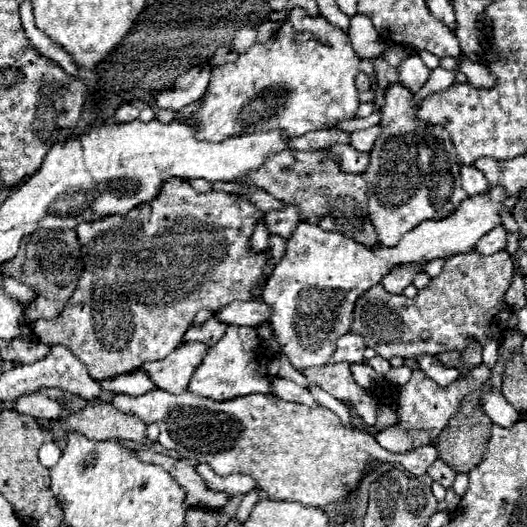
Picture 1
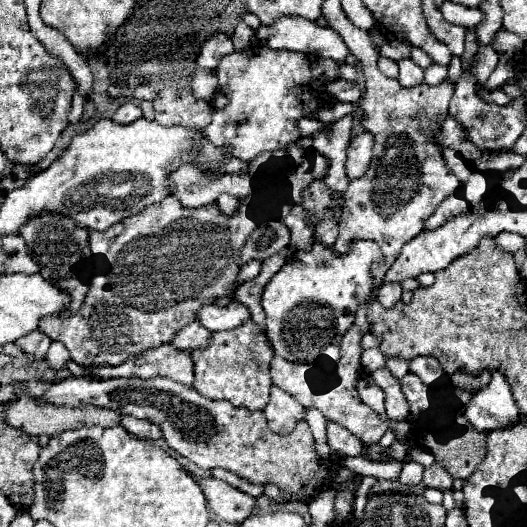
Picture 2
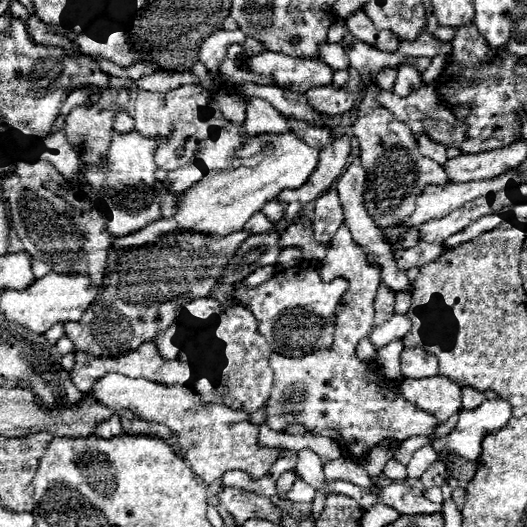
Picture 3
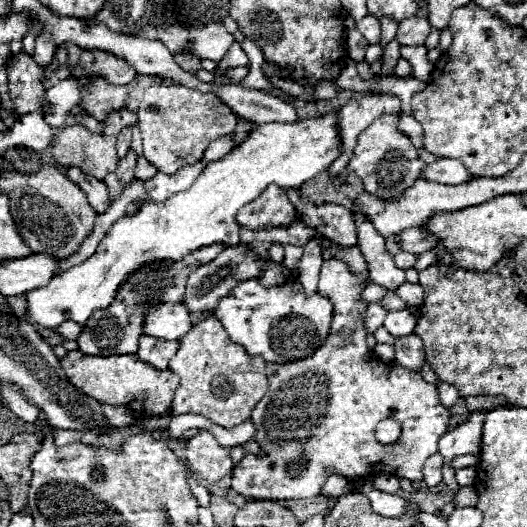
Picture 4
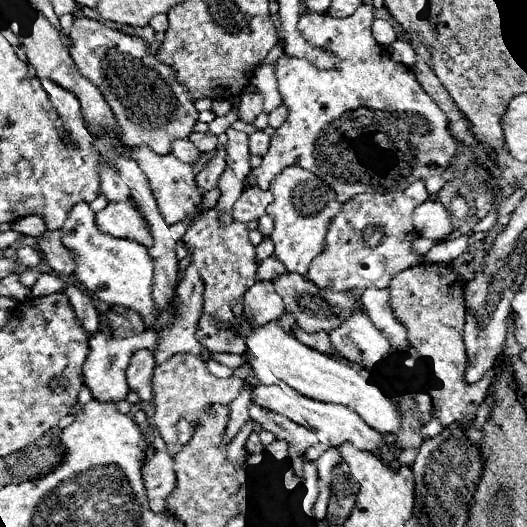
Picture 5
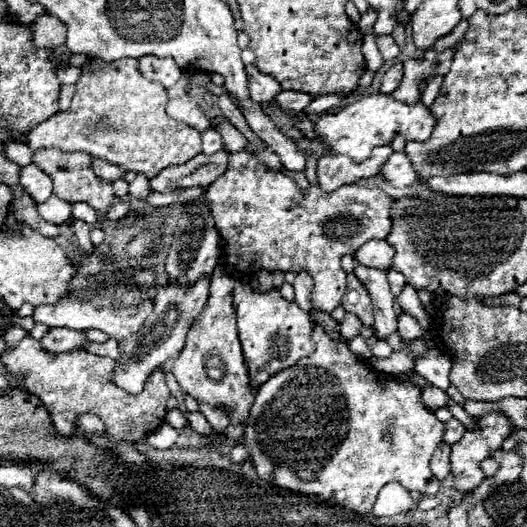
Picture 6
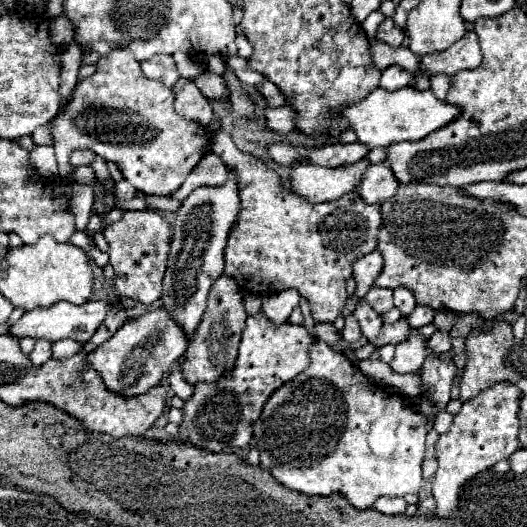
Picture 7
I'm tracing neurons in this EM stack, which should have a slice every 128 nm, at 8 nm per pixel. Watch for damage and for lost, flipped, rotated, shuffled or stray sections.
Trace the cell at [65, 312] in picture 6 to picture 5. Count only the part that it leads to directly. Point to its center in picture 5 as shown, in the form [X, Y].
[358, 341]

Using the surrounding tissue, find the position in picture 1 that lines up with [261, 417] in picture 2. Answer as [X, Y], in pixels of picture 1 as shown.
[264, 412]

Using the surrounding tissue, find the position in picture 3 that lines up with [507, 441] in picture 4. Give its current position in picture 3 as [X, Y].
[503, 448]

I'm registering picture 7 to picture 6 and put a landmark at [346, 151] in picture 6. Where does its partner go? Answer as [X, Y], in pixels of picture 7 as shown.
[346, 149]

